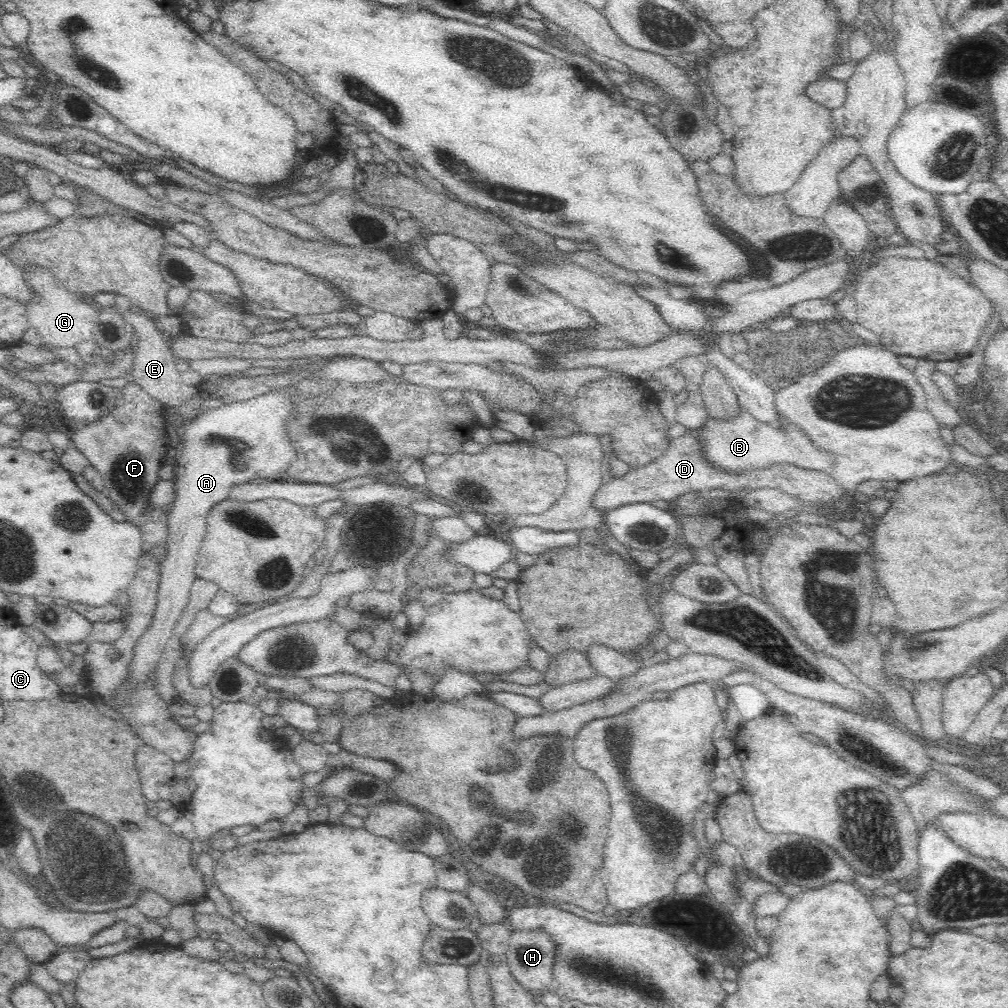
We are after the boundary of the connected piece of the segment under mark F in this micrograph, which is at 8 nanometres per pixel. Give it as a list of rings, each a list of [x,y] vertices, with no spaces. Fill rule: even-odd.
[[[130,380],[117,391],[116,406],[98,420],[78,428],[72,426],[70,439],[106,484],[105,495],[111,498],[127,522],[132,522],[141,530],[142,550],[149,550],[157,562],[166,554],[168,517],[165,509],[151,512],[149,500],[154,484],[159,480],[158,469],[170,447],[167,434],[164,406],[152,398],[138,383]]]

